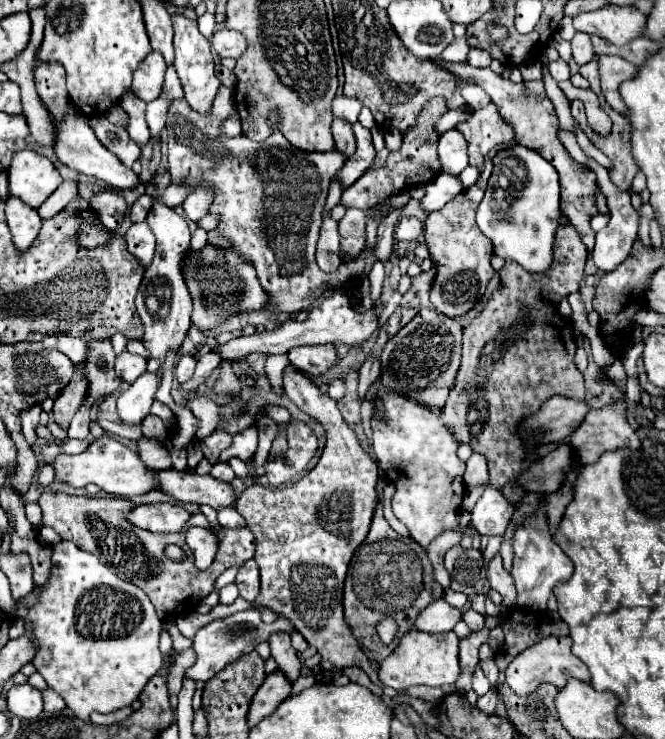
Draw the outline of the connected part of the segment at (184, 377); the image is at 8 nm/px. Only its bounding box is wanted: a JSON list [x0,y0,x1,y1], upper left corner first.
[174,355,196,383]

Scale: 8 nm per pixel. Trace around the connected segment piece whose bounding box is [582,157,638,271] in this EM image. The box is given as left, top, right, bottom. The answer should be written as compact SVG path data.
M590 157L582 159L582 163L590 165L590 169L596 173L598 185L600 185L602 193L606 195L608 207L610 207L610 223L596 235L596 247L594 247L594 251L592 251L592 257L594 257L594 263L596 263L598 269L602 269L602 271L612 271L612 269L616 269L616 267L630 255L630 249L632 249L634 241L638 239L638 211L636 211L636 209L632 207L632 203L630 203L630 191L620 193L620 189L616 189L616 187L612 185L612 181L610 181L610 177L608 177L608 171L606 171L602 165L598 165L598 163L596 163L594 159L590 159Z

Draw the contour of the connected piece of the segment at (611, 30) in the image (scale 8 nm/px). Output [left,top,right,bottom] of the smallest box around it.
[574,5,646,45]

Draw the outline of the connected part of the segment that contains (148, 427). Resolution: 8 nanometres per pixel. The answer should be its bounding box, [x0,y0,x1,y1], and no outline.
[142,415,168,442]

